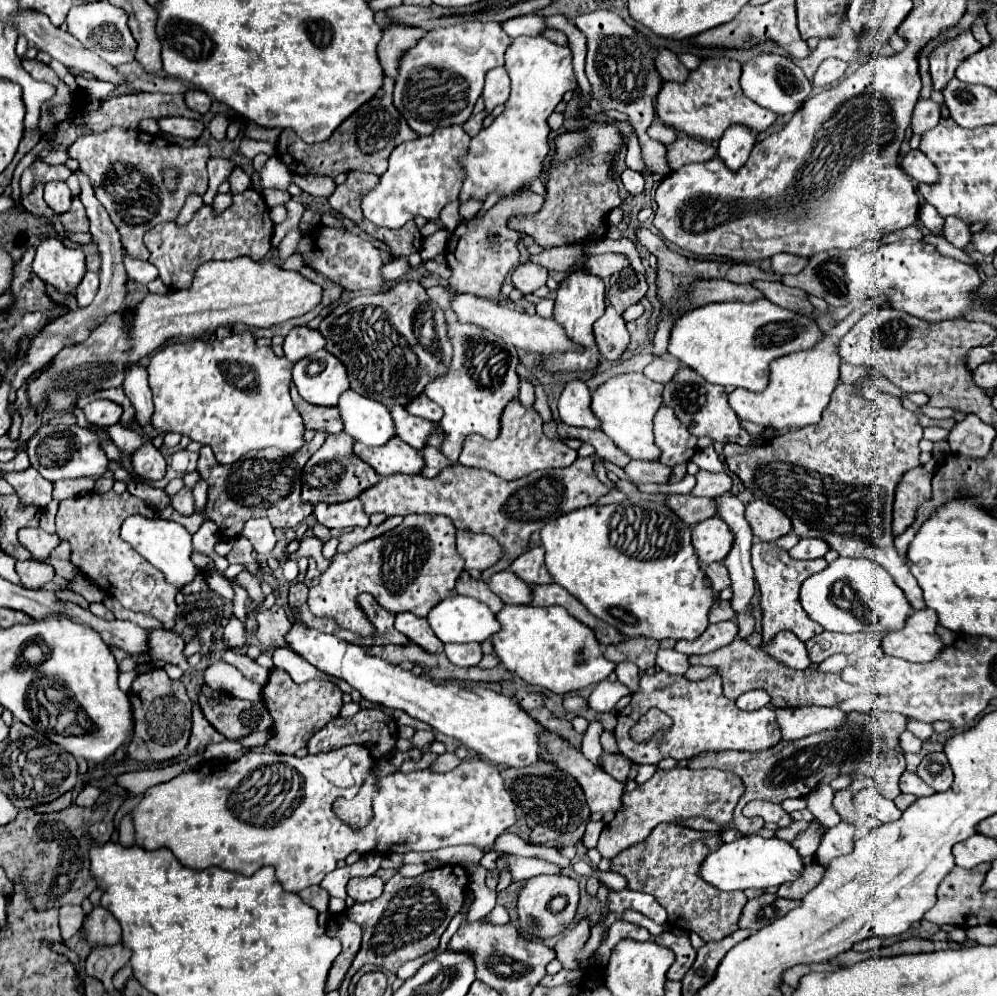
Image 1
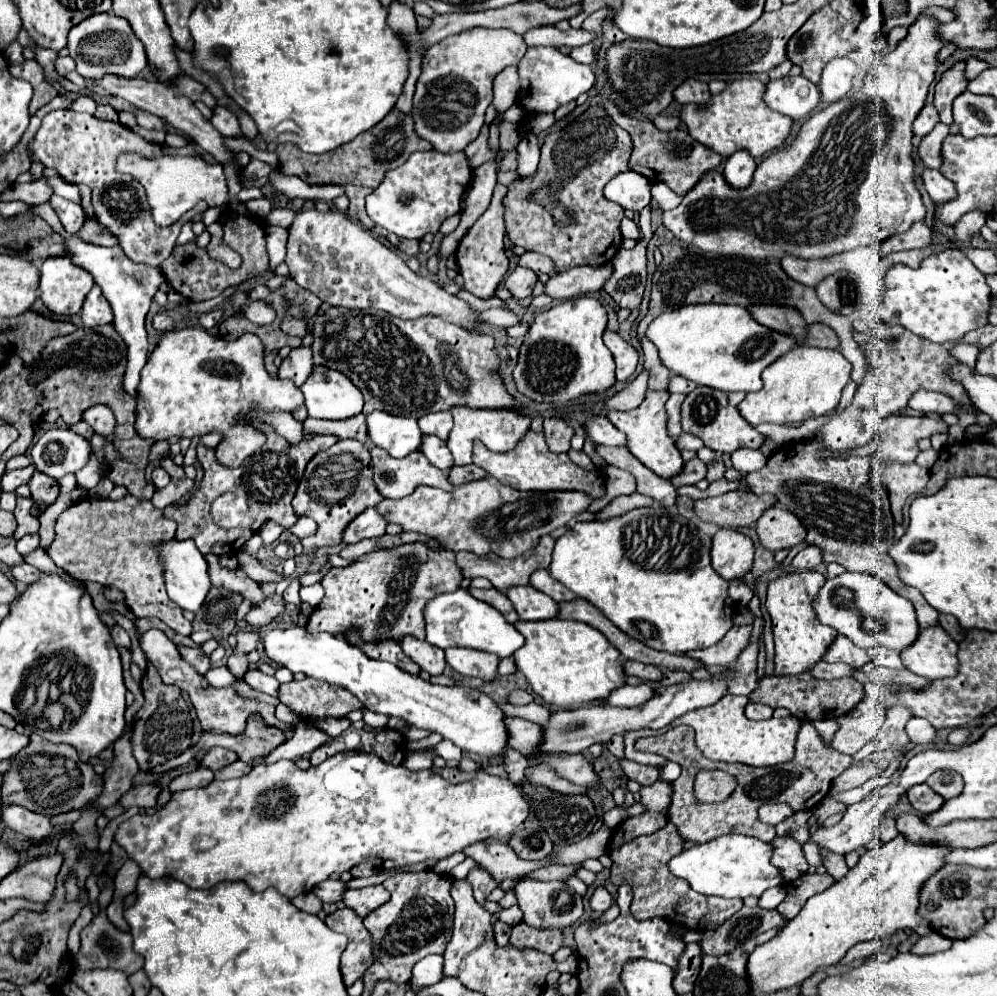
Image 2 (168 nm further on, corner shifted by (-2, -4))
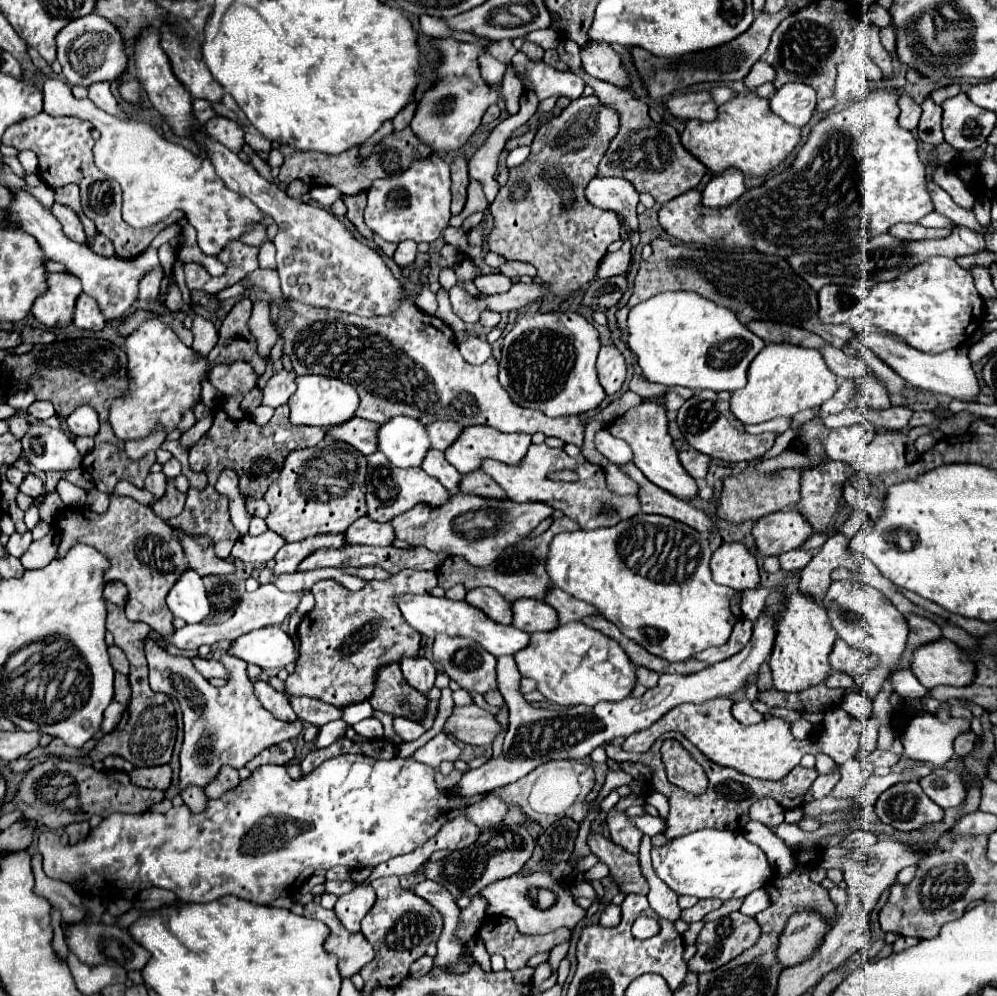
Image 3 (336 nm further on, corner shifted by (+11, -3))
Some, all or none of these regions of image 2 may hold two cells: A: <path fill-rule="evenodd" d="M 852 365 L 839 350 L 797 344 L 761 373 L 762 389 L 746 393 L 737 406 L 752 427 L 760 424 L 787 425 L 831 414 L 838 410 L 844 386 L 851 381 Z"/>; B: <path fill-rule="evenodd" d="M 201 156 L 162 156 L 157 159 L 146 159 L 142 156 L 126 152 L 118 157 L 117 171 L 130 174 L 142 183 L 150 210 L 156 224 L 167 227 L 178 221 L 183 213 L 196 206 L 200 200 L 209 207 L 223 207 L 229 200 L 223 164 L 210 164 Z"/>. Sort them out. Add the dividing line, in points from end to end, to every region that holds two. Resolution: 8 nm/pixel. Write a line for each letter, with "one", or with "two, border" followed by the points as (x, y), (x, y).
A: one
B: one

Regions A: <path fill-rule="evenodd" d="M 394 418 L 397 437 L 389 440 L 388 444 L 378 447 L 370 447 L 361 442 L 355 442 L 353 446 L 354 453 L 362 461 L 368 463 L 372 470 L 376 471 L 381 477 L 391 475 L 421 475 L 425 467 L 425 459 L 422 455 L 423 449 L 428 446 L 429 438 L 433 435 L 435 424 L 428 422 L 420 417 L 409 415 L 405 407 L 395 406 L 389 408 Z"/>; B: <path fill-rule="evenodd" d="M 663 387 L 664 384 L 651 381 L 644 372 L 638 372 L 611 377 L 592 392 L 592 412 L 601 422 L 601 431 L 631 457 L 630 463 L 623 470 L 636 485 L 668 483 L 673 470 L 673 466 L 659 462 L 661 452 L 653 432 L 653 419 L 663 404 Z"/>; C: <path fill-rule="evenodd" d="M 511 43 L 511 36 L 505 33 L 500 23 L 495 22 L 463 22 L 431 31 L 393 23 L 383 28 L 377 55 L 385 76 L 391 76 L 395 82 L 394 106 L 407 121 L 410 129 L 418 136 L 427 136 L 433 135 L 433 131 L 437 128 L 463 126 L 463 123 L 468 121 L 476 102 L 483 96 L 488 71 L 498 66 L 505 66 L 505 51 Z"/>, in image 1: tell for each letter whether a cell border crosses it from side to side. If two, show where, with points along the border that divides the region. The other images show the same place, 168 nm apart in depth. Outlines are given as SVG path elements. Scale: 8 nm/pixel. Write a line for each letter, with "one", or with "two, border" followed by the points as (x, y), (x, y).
A: two, border (397, 435), (409, 444), (421, 452)
B: two, border (631, 460), (638, 459), (658, 462)
C: two, border (427, 31), (415, 45), (400, 57), (396, 68), (395, 80)

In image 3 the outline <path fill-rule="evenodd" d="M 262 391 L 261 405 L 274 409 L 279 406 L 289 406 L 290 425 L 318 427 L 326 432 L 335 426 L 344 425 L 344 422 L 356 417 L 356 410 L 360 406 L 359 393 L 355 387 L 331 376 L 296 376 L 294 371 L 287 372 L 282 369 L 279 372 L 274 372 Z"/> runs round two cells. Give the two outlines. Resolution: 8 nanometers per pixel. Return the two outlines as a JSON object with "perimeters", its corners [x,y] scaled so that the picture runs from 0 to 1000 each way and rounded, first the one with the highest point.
{"perimeters":[[[[283,370],[268,382],[264,390],[262,407],[278,411],[280,408],[289,407],[290,400],[297,393],[296,373]]],[[[302,377],[297,378],[296,386],[297,393],[289,403],[291,427],[319,429],[328,434],[357,419],[357,412],[361,408],[360,395],[350,385],[332,378]]]]}

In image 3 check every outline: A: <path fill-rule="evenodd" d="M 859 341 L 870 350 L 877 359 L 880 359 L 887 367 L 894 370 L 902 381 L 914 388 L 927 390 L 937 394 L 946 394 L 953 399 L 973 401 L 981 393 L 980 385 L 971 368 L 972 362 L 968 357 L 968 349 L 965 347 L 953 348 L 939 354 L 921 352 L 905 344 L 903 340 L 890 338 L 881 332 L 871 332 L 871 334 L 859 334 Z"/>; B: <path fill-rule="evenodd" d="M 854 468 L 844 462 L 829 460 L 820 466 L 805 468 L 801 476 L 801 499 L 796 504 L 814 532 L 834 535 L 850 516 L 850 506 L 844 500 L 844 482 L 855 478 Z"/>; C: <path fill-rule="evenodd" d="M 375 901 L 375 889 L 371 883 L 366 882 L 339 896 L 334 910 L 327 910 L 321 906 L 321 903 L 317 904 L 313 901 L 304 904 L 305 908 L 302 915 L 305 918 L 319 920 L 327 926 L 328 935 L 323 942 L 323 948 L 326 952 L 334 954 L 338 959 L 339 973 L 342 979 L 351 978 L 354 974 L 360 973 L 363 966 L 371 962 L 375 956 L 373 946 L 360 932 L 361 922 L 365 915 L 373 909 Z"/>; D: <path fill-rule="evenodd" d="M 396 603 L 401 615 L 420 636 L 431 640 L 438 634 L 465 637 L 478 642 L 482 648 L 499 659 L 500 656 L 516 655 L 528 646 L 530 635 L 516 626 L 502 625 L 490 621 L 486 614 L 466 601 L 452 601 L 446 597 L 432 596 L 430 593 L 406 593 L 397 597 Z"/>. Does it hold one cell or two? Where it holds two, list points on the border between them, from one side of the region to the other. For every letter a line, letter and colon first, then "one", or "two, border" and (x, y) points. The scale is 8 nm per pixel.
A: one
B: one
C: two, border (334, 910), (336, 918), (350, 932), (355, 933), (359, 931)
D: one

